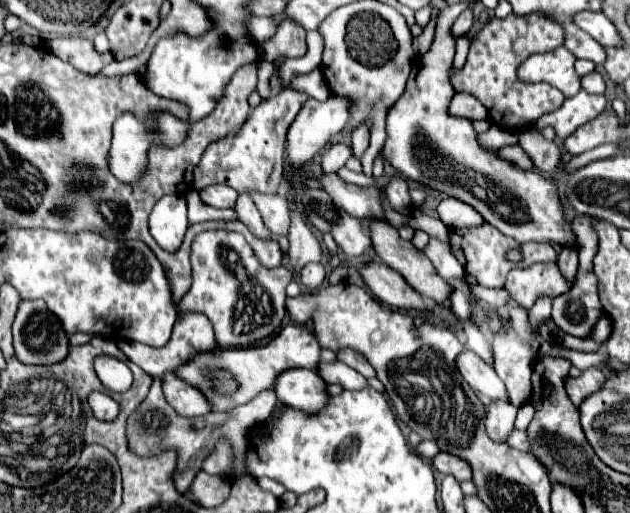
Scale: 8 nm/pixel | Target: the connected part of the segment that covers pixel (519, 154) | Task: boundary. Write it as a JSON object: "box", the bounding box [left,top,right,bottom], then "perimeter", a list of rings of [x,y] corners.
{"box":[498,145,534,171],"perimeter":[[[520,145],[502,147],[502,149],[498,151],[498,157],[504,159],[504,161],[508,161],[508,163],[512,163],[512,165],[516,165],[516,167],[522,169],[522,171],[528,171],[528,169],[534,167],[532,161],[530,161],[530,165],[528,165],[528,155],[524,153],[524,149],[522,149]]]}

